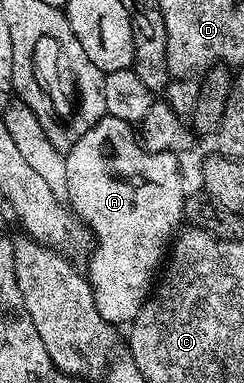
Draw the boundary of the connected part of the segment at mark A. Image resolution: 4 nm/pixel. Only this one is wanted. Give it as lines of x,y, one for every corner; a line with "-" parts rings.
109,117
102,118
100,122
93,124
93,128
89,128
89,132
85,132
85,136
81,136
81,140
77,140
77,144
73,144
73,148
66,151
65,157
67,159
65,164
65,176
67,177
66,201
69,203
75,217
87,225
88,230
93,235
93,249
89,255
89,261
86,263
88,266
87,270
85,269
85,277
90,282
91,289
95,292
97,312
101,312
101,316
105,316
105,320
109,323
120,324
119,322
124,322
124,324
130,324
135,321
135,317
139,315
141,308
147,303
147,299
153,290
153,283
160,273
161,263
172,245
173,235
180,229
181,223
179,221
183,222
185,218
185,189
183,190
183,174
179,171
177,160
179,158
174,153
147,150
132,123

